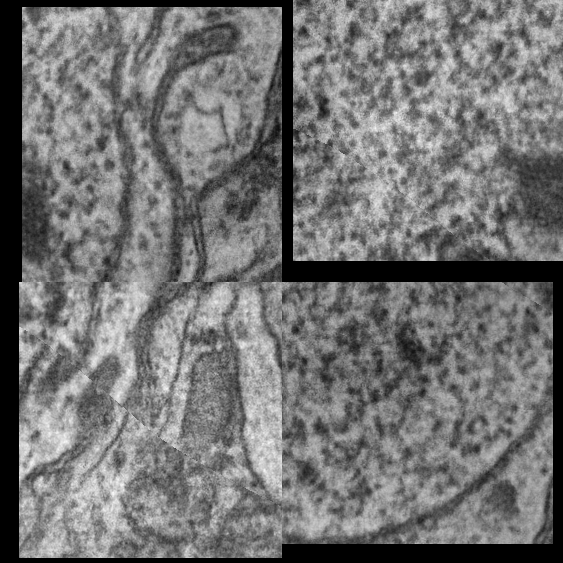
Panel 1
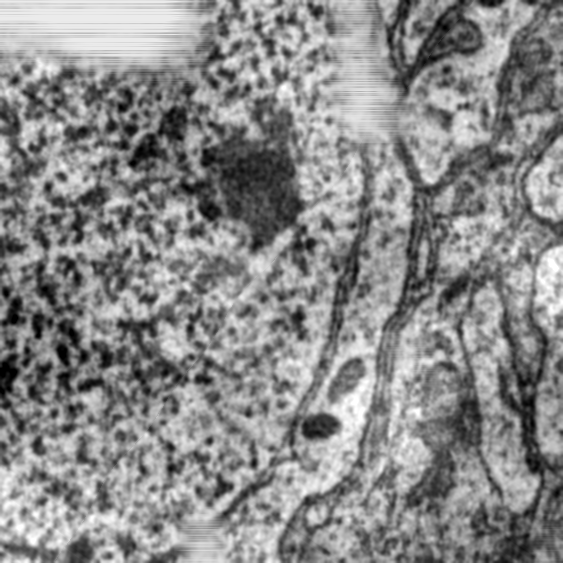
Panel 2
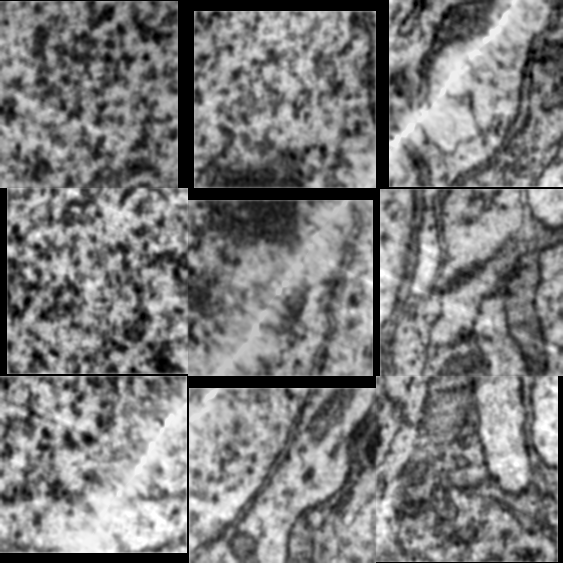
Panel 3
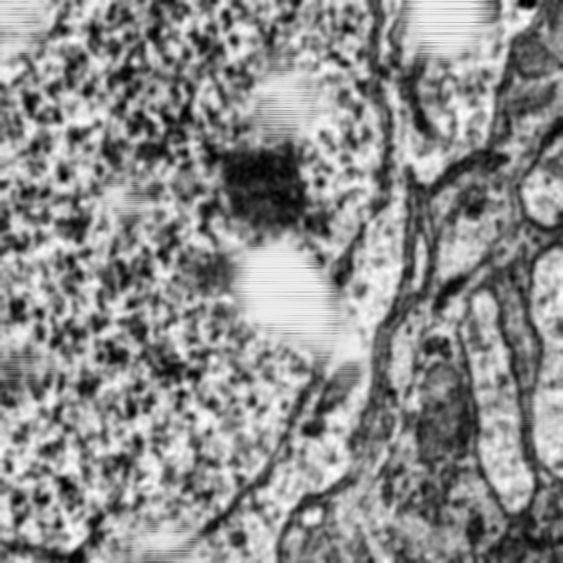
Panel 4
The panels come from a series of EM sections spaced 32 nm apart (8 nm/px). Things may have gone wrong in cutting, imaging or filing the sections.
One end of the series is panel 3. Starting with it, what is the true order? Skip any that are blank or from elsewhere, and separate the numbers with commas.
3, 1, 4, 2

